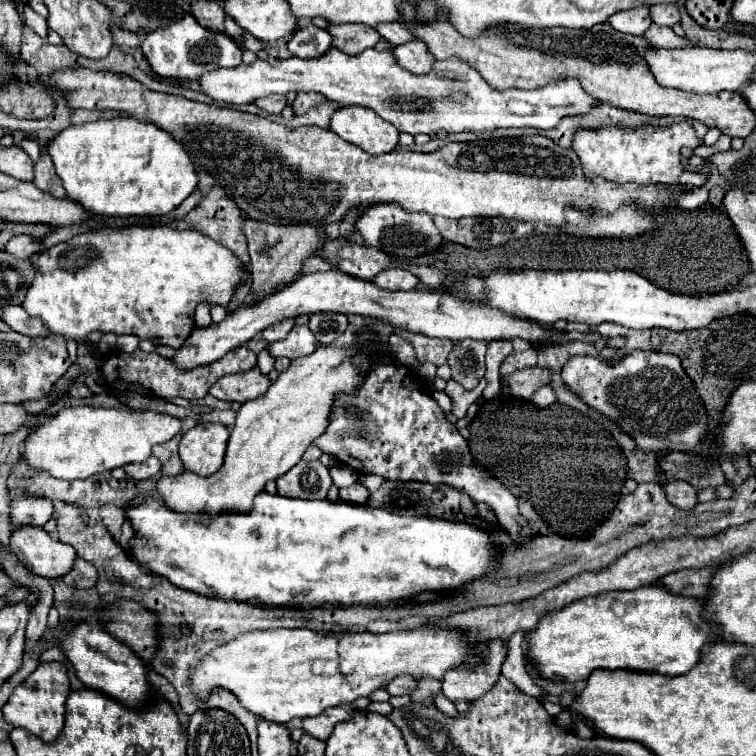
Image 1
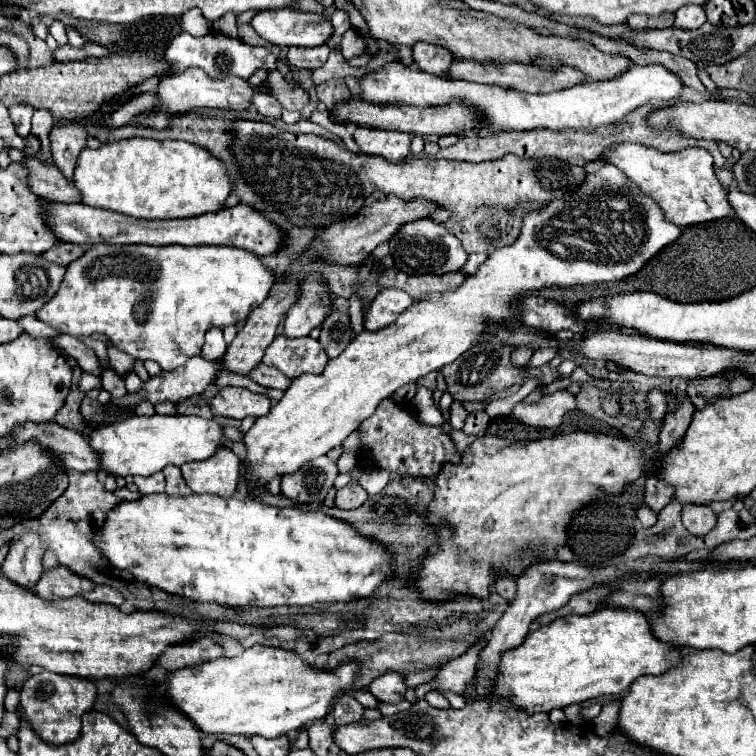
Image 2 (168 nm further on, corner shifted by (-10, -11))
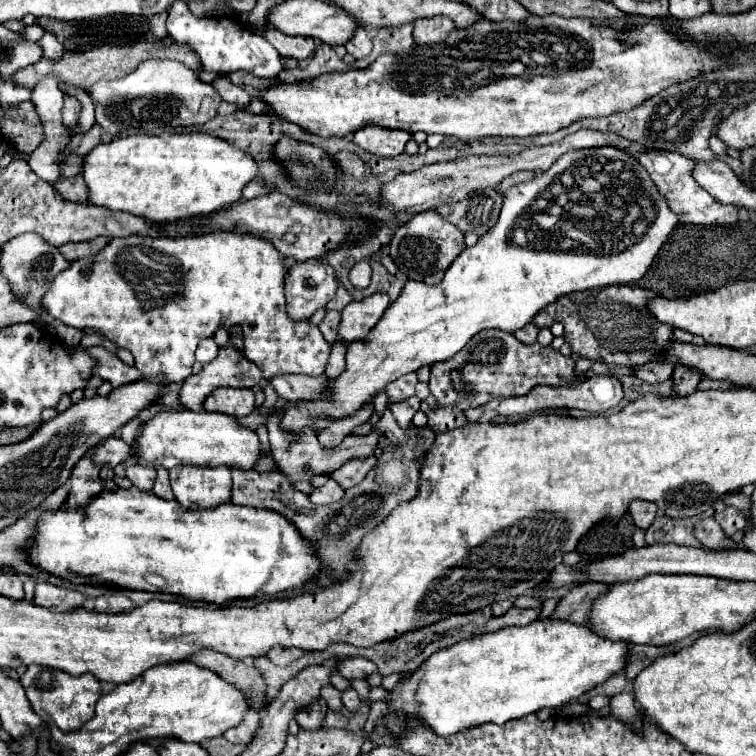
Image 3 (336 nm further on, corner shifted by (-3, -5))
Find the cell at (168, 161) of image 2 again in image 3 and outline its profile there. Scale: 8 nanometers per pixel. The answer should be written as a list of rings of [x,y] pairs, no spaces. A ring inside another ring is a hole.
[[[162,132],[160,136],[126,136],[110,144],[98,144],[84,158],[82,176],[90,188],[90,202],[108,210],[122,210],[152,218],[154,222],[178,222],[196,216],[208,216],[242,198],[242,188],[258,176],[258,166],[250,154],[238,150],[226,140],[206,132]]]

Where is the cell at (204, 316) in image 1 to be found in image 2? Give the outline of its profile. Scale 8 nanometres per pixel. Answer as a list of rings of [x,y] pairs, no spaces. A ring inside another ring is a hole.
[[[211,328],[205,334],[205,344],[203,344],[203,356],[209,360],[217,360],[227,352],[227,342],[223,340],[223,332],[219,328]]]

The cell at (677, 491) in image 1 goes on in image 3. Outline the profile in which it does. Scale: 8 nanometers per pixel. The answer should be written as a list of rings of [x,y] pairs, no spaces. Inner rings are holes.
[[[706,518],[696,526],[696,538],[702,542],[704,548],[708,550],[732,550],[738,548],[716,524],[714,518]]]

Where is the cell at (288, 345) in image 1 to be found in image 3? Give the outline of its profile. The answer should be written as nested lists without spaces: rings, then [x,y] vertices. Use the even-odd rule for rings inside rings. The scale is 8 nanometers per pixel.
[[[214,232],[214,234],[200,234],[196,238],[140,238],[140,236],[132,236],[132,238],[114,238],[100,254],[96,256],[88,256],[88,258],[80,258],[76,262],[70,264],[68,270],[60,272],[54,282],[52,288],[48,288],[48,292],[42,298],[42,306],[58,320],[62,320],[66,326],[74,326],[78,330],[82,328],[92,328],[102,332],[110,342],[114,342],[120,348],[128,348],[134,356],[134,366],[146,376],[164,376],[166,384],[176,384],[176,382],[184,382],[190,374],[192,374],[192,364],[194,364],[194,352],[198,342],[206,336],[214,336],[214,332],[224,326],[240,326],[244,338],[244,356],[254,362],[260,370],[262,370],[262,378],[264,380],[272,380],[274,376],[282,376],[282,374],[308,374],[308,376],[320,376],[326,368],[328,356],[330,356],[330,344],[322,338],[318,326],[310,324],[310,320],[292,320],[286,310],[284,310],[284,274],[286,274],[286,266],[284,266],[284,256],[272,246],[272,242],[252,236],[252,234],[238,234],[238,232]]]

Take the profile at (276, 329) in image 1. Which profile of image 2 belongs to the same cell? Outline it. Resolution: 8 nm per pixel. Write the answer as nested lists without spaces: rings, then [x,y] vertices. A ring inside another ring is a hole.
[[[307,276],[299,294],[299,300],[295,306],[289,308],[285,324],[283,324],[283,334],[287,338],[299,338],[299,336],[309,336],[309,332],[315,326],[321,326],[325,316],[329,314],[327,308],[331,304],[331,296],[327,290],[325,280],[319,276]]]

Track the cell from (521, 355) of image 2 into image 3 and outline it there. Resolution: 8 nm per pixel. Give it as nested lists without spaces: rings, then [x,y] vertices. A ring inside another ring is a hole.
[[[528,324],[528,326],[520,328],[520,330],[516,330],[516,332],[514,332],[514,336],[516,336],[520,342],[524,342],[524,344],[536,342],[536,336],[538,336],[538,326],[536,326],[536,324]]]

